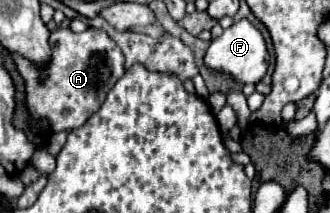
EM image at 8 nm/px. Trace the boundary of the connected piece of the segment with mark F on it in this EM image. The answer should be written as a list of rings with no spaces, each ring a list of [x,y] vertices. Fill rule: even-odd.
[[[246,19],[234,23],[232,27],[228,27],[220,37],[212,39],[210,47],[204,53],[204,65],[208,69],[214,71],[222,71],[226,75],[230,75],[234,81],[238,83],[258,83],[266,71],[268,71],[268,63],[270,63],[270,55],[264,43],[262,33]]]

